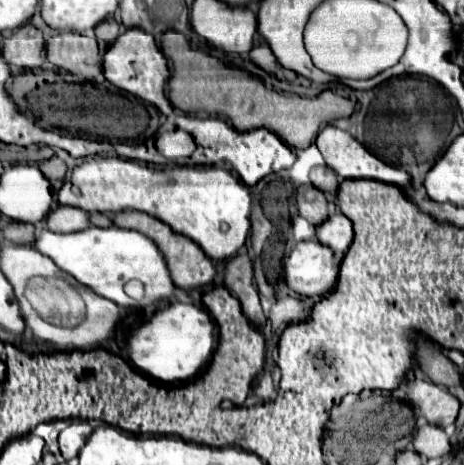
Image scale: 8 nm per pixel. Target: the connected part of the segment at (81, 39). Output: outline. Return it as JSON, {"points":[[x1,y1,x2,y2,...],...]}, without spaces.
{"points":[[59,33,47,41,47,59,73,75,95,79,101,75,101,55,95,37,81,33]]}

